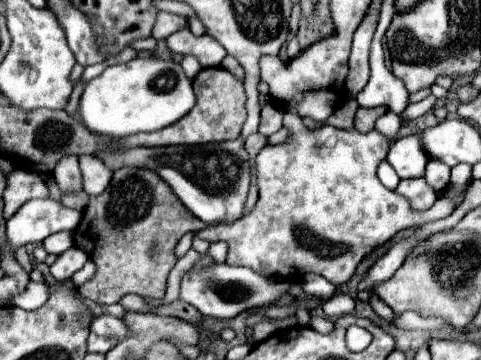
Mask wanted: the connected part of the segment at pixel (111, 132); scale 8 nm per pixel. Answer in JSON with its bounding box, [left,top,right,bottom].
[79,58,195,138]

